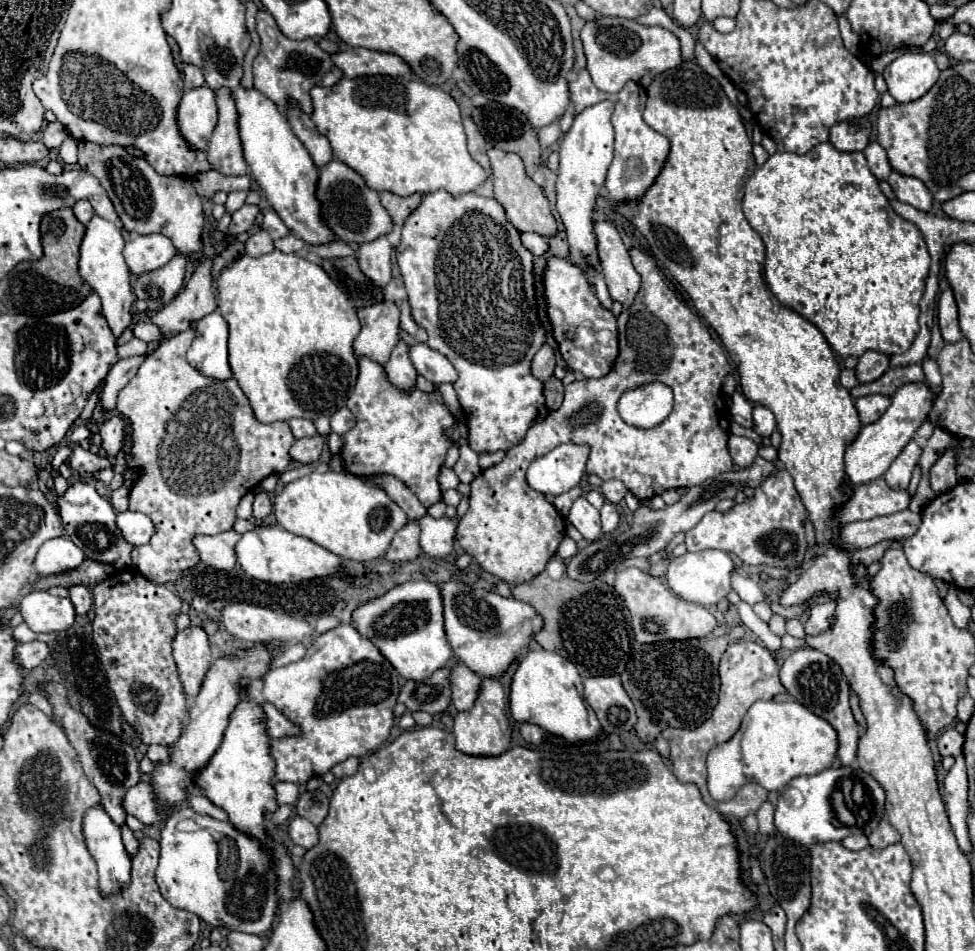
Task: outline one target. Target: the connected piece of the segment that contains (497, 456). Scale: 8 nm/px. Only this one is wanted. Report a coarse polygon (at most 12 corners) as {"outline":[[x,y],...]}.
{"outline":[[505,450],[495,454],[481,454],[479,466],[491,468],[505,458]]}

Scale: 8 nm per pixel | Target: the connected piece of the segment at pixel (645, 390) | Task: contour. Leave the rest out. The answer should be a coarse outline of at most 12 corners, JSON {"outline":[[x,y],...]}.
{"outline":[[653,382],[625,392],[627,424],[651,430],[671,414],[673,392]]}

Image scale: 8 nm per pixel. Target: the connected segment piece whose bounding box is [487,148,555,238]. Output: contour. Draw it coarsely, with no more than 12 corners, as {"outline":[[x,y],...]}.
{"outline":[[491,148],[495,200],[519,232],[555,234],[543,190],[517,154]]}

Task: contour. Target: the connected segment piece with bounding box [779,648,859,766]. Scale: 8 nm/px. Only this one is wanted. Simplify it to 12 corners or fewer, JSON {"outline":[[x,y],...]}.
{"outline":[[799,648],[779,678],[795,702],[827,720],[849,766],[859,726],[841,668]]}

